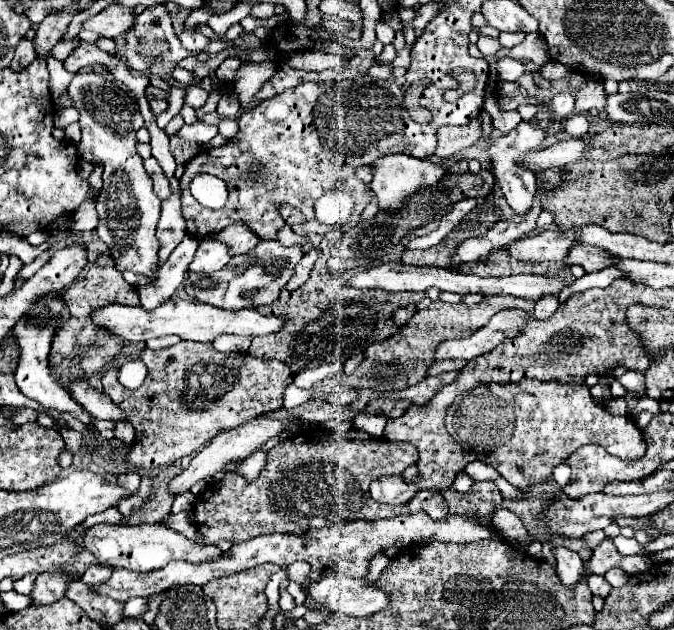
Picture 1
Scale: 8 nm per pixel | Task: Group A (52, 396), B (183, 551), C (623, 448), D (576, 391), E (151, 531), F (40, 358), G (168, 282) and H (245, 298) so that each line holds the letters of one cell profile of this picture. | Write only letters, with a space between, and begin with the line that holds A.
A F
B E
C D
G
H

